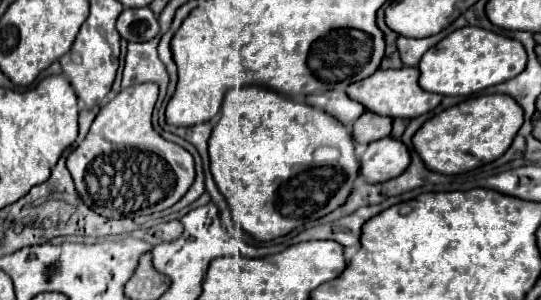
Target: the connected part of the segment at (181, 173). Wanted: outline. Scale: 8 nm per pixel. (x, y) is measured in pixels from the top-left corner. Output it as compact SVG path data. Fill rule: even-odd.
M138 84L118 92L94 118L84 142L70 152L66 166L74 178L82 202L106 218L138 218L174 206L194 184L194 158L182 146L164 140L152 128L152 110L158 100L158 84Z

